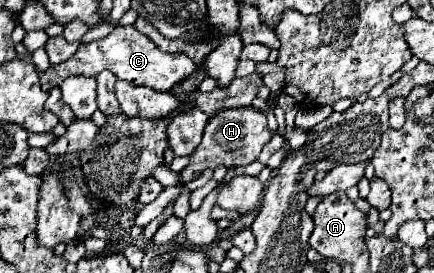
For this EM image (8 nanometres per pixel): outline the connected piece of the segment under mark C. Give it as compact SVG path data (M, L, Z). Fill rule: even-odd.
M117 26L109 36L95 40L91 44L81 44L77 54L69 60L51 66L47 72L41 74L41 86L45 92L61 86L61 82L69 76L97 76L101 70L111 70L119 80L131 82L135 86L149 86L161 92L169 92L179 86L185 78L193 76L199 66L187 54L169 54L157 48L145 34L141 34L135 26Z

